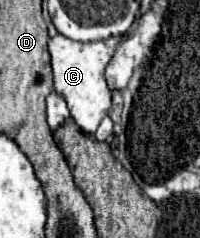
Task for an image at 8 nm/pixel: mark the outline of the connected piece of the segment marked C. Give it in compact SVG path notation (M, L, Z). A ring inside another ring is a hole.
M55 35L53 39L49 39L53 89L67 101L71 117L81 127L81 131L87 135L97 131L101 119L107 115L107 111L111 107L111 91L105 83L105 67L111 61L119 41L121 41L121 37L111 37L105 41L95 41L95 43L71 41L63 35Z

